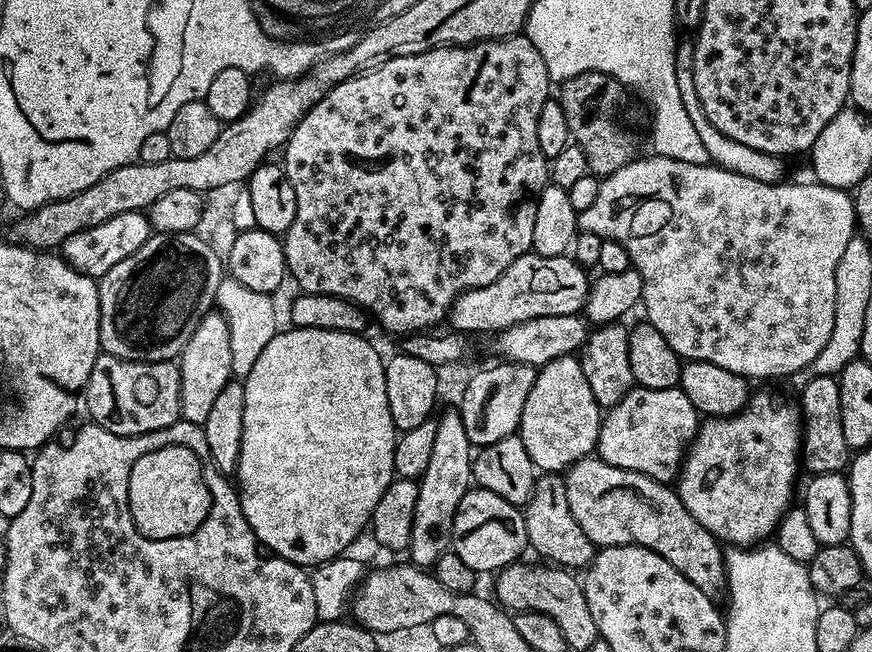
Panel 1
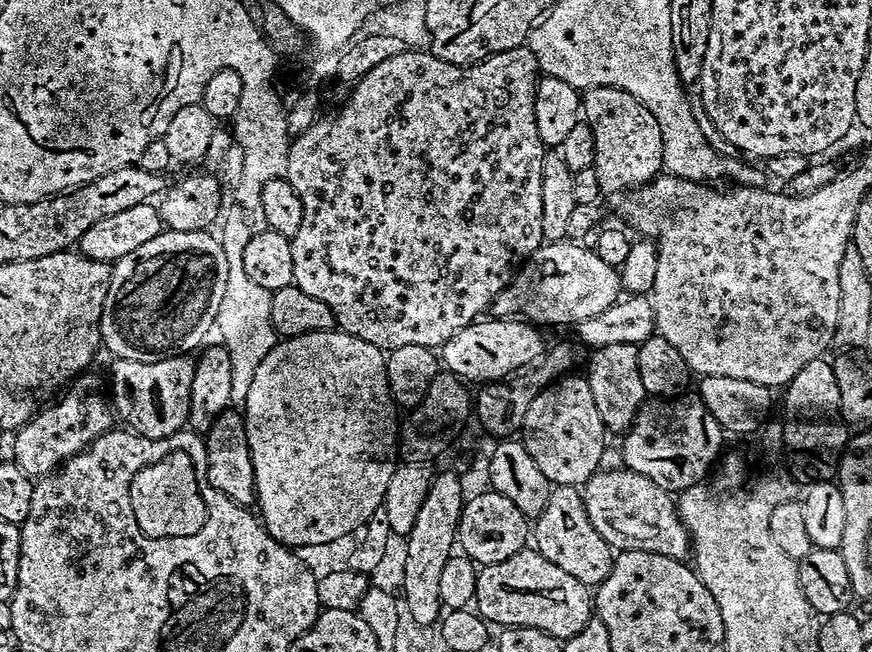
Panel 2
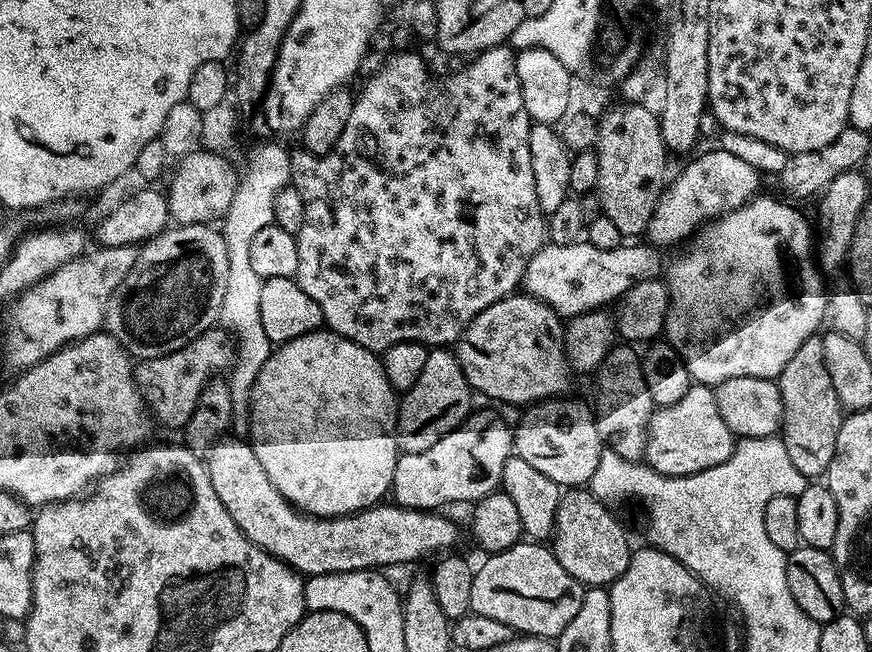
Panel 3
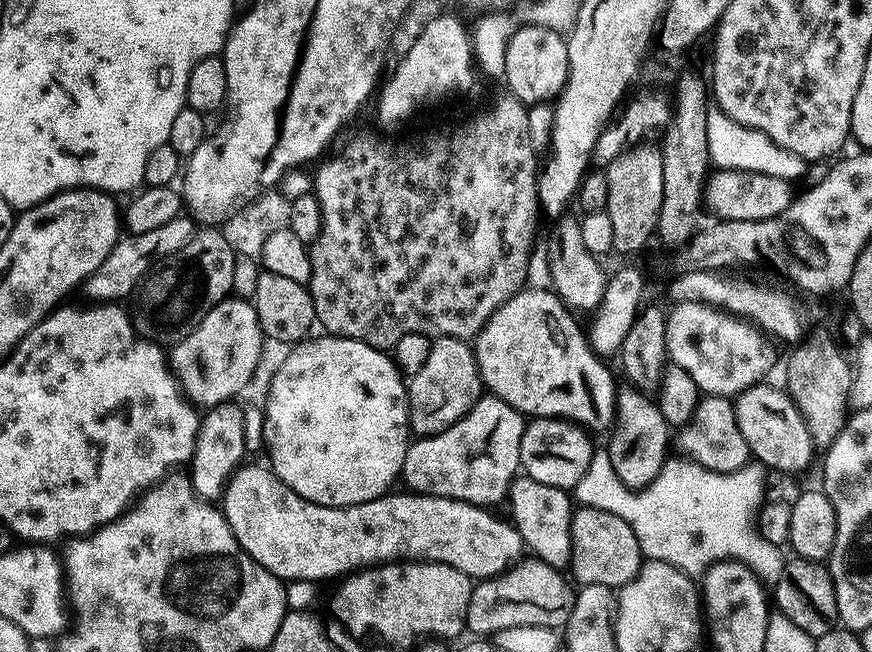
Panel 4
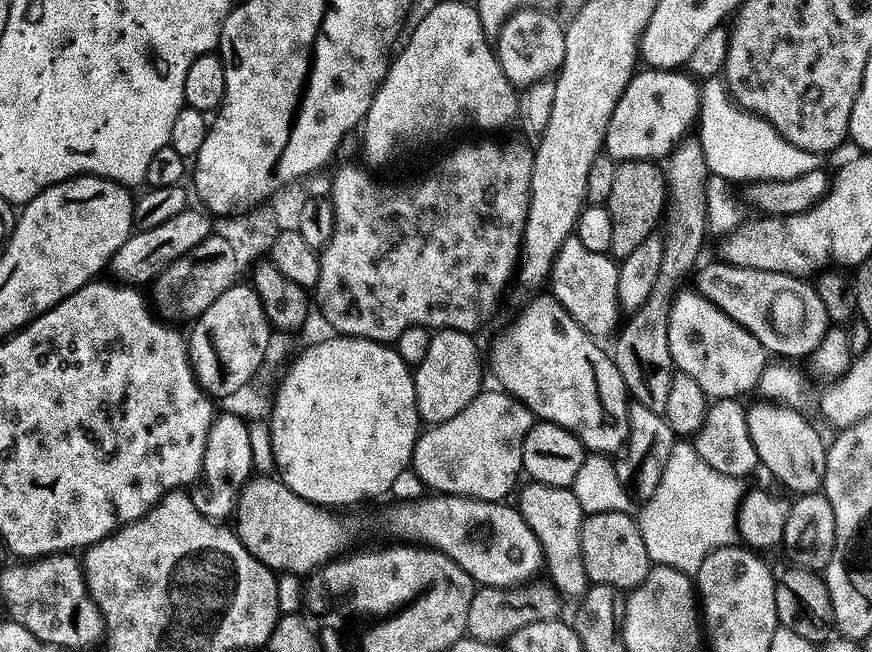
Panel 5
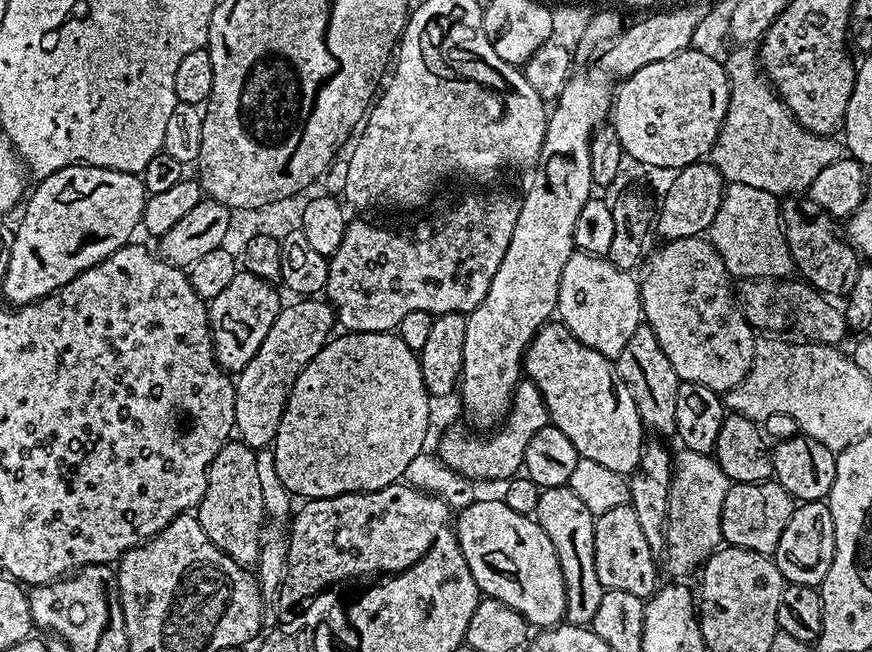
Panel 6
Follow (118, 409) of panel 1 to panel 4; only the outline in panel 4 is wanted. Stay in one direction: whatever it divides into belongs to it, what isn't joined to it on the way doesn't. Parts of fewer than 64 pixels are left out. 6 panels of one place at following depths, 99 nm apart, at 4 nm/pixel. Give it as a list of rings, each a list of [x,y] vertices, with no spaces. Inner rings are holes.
[[[229,298],[218,302],[185,340],[170,352],[170,372],[178,381],[184,399],[200,410],[229,403],[246,387],[259,358],[266,352],[266,337],[259,326],[255,307],[247,299]]]

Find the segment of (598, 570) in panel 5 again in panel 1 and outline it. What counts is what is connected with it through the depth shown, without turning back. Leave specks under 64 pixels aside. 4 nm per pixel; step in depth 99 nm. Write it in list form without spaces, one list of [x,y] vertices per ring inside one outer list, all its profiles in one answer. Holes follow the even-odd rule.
[[[540,474],[536,477],[536,485],[530,494],[527,504],[522,508],[526,522],[526,534],[531,551],[545,556],[545,561],[565,570],[587,569],[596,555],[598,548],[586,538],[582,526],[574,522],[574,514],[570,514],[570,502],[566,502],[566,486],[563,475]]]

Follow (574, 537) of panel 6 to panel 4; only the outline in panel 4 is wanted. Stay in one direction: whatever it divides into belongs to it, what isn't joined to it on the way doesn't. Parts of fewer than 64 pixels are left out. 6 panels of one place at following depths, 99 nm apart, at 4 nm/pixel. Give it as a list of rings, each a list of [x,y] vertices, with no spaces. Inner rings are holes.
[[[520,474],[508,488],[506,504],[512,507],[510,520],[525,549],[551,568],[567,569],[572,552],[570,522],[574,511],[569,493],[565,489],[546,486],[546,482],[538,482],[526,474]]]

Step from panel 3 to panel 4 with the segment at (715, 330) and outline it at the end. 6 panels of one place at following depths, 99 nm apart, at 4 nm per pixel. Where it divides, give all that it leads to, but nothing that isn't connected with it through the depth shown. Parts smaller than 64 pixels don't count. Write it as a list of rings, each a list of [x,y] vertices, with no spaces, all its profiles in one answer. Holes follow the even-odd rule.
[[[743,319],[737,324],[728,324],[728,320],[724,320],[724,328],[716,328],[712,340],[672,340],[672,347],[666,352],[671,363],[682,366],[682,370],[694,378],[701,393],[735,398],[767,377],[764,375],[776,360],[771,343],[773,341],[765,333]]]

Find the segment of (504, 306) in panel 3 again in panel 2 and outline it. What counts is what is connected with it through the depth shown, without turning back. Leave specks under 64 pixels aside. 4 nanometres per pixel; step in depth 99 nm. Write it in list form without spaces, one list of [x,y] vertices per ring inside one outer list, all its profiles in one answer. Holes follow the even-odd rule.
[[[477,318],[438,350],[443,367],[465,382],[500,382],[540,356],[541,329],[523,318]]]

